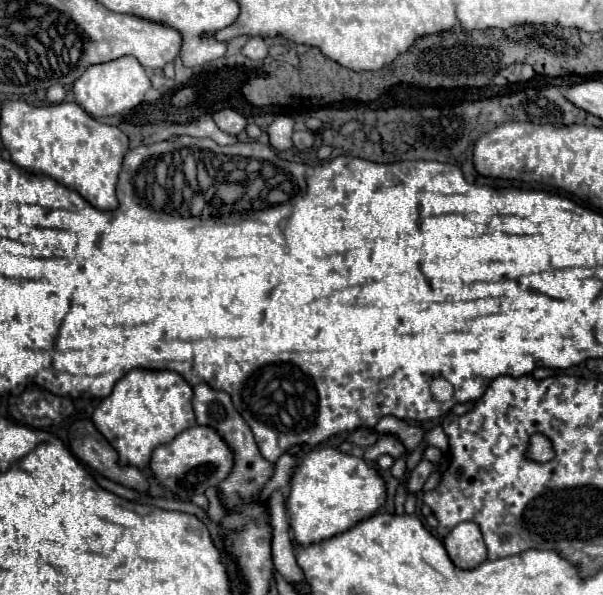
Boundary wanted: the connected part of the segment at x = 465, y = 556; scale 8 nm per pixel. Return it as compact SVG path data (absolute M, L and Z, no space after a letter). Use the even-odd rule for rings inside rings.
M465 521L453 527L443 539L443 545L451 561L461 569L473 569L487 559L487 549L481 537L481 529L473 521Z

